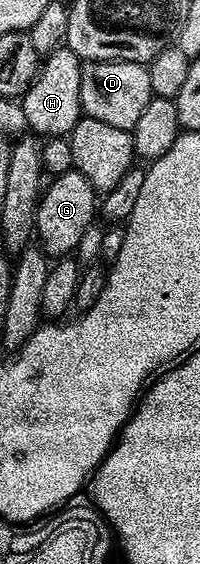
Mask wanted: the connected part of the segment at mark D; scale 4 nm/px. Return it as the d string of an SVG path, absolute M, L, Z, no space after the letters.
M94 61L85 62L80 68L80 109L89 119L104 121L106 125L114 125L114 129L126 129L131 131L134 125L138 125L138 117L142 117L146 105L150 105L153 99L150 89L150 73L143 63L131 63L130 61Z

